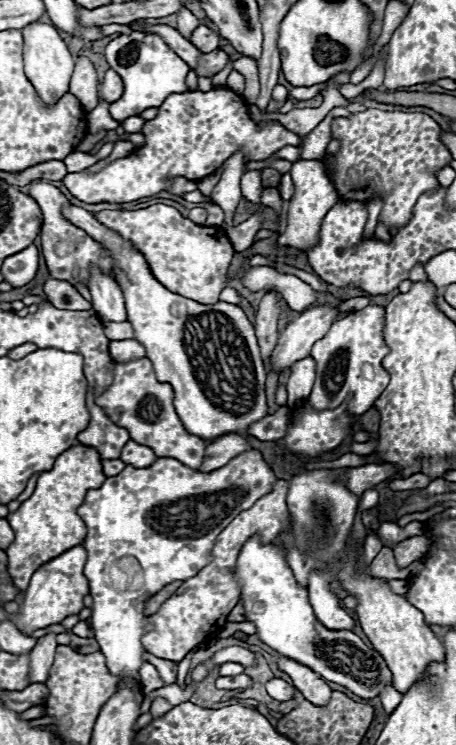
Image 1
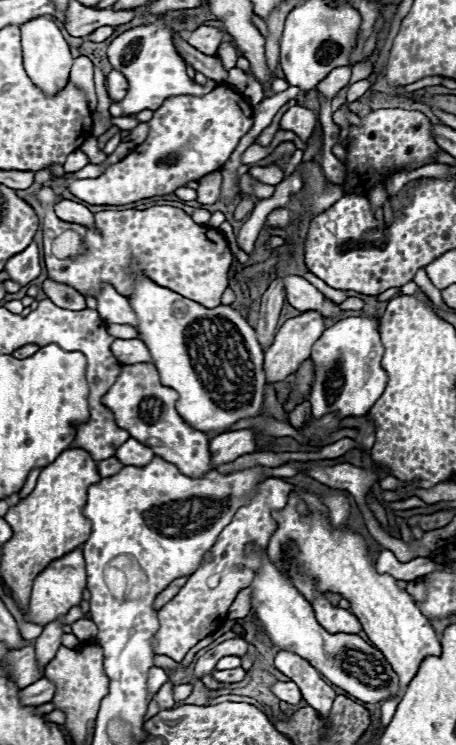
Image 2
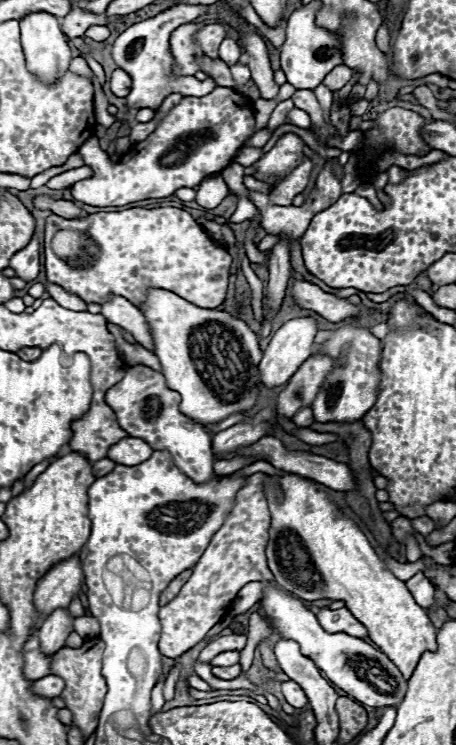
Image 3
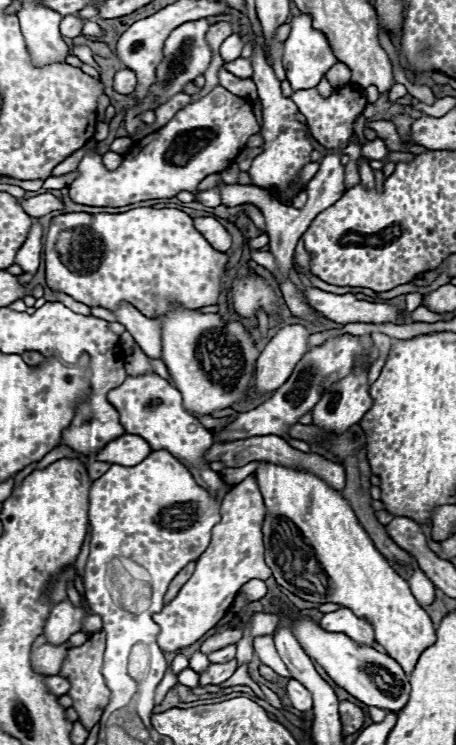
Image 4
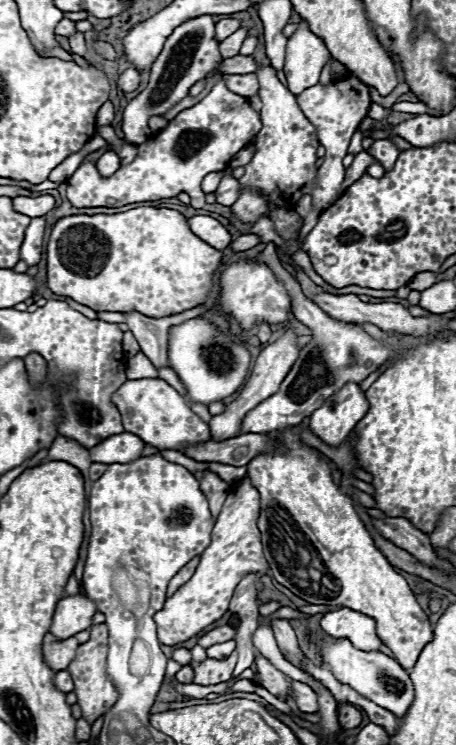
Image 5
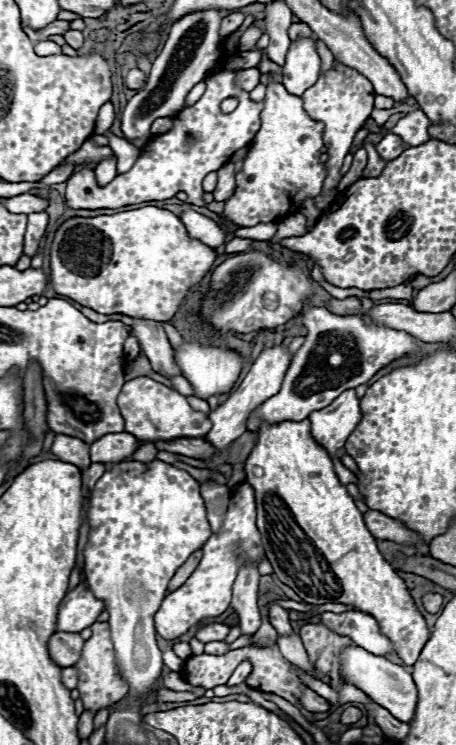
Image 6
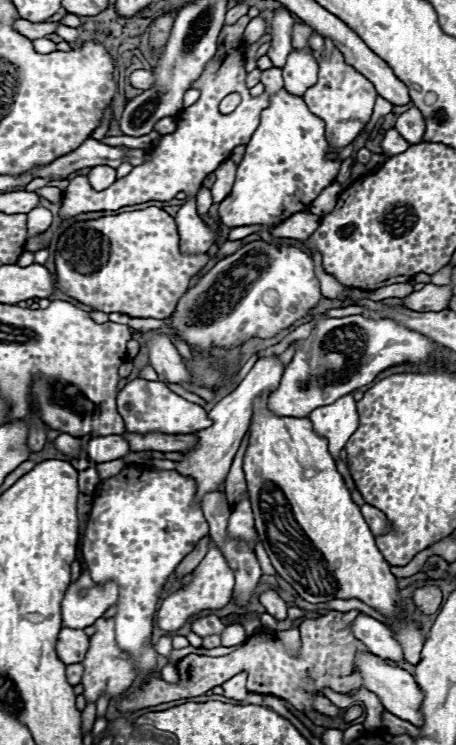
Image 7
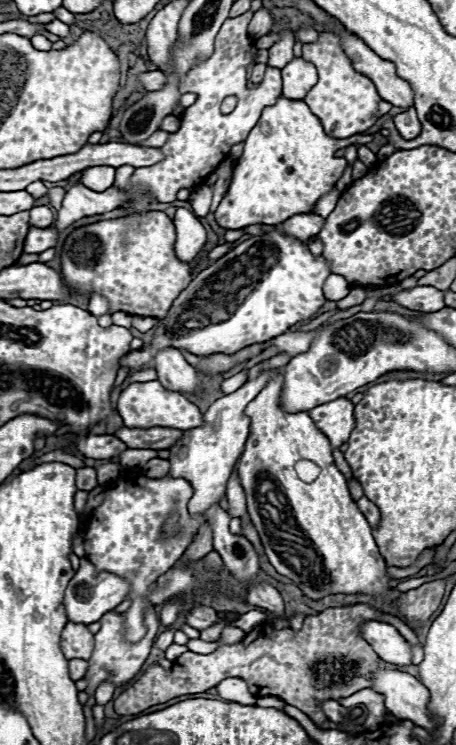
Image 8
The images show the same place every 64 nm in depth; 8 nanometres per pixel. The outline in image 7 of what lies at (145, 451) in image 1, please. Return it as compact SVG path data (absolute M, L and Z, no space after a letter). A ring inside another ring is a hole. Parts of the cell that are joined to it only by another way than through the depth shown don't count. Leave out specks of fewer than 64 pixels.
M110 434L110 436L92 438L86 446L86 452L88 452L88 458L92 462L100 464L100 462L124 458L124 454L130 452L130 446L128 446L128 440L122 434Z

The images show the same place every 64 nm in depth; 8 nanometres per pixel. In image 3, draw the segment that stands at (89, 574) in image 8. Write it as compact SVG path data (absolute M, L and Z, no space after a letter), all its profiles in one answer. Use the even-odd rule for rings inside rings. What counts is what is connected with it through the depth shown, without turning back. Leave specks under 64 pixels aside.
M54 610L38 630L40 650L44 650L44 654L54 654L64 648L64 640L74 630L72 622L74 618L68 614L68 610Z

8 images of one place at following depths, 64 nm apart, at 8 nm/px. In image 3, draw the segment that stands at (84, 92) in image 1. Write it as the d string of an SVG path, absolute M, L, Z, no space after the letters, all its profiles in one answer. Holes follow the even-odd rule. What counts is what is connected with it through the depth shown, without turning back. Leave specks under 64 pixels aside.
M74 58L72 62L70 62L70 70L74 72L74 74L80 74L80 76L84 76L84 78L88 78L88 80L92 80L92 70L90 70L90 66L88 66L88 62L84 60L84 58Z

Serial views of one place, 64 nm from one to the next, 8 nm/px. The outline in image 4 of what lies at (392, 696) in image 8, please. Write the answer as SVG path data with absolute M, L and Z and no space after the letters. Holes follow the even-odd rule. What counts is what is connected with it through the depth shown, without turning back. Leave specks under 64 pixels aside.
M272 598L272 606L276 608L276 612L284 614L284 624L292 630L292 634L296 636L304 652L326 670L326 674L334 680L334 684L350 692L362 704L398 712L408 702L408 696L410 696L408 676L398 666L398 662L392 660L388 654L382 654L370 646L360 646L346 634L332 634L322 630L312 618L300 616L280 598Z

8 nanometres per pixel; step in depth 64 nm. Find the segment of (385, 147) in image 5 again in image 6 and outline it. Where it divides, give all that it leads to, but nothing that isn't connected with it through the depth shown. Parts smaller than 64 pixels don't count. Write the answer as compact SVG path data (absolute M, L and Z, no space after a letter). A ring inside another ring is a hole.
M388 134L376 144L376 152L386 160L386 162L390 162L390 160L394 160L394 158L398 158L400 156L400 152L404 150L404 142L400 140L400 138L396 138L396 142L388 142Z

